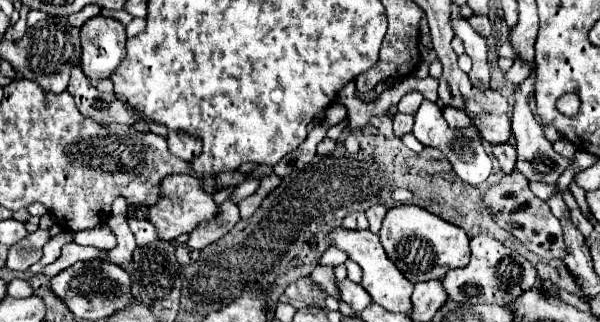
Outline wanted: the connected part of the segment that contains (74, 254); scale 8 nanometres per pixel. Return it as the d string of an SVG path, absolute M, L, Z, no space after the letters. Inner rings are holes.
M72 241L72 243L66 243L66 245L62 247L62 255L60 255L54 263L46 265L46 267L42 269L42 275L46 275L46 277L54 277L54 275L58 275L60 271L72 267L72 265L78 263L78 261L88 263L88 261L92 261L92 259L103 259L106 256L106 253L108 253L108 250L106 249L82 247L82 245L74 243L74 241Z

